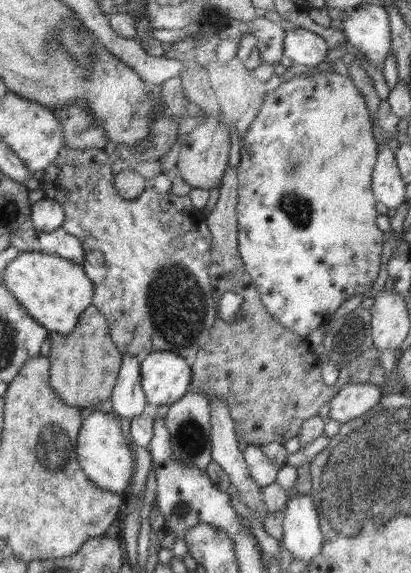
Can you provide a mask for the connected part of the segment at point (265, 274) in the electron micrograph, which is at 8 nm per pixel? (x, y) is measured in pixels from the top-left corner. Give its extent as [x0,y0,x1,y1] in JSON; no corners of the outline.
[236,70,387,338]

